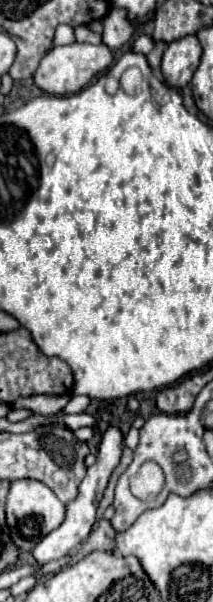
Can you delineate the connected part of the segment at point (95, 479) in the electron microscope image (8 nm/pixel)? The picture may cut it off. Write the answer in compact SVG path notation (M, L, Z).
M110 427L104 437L102 437L102 443L100 443L100 451L98 451L98 459L92 467L88 467L88 473L84 477L84 481L80 483L78 487L78 497L72 499L68 505L66 505L66 519L64 523L50 531L36 547L34 547L34 559L38 563L48 563L48 561L54 561L54 559L62 559L66 555L70 555L72 551L76 551L82 541L90 535L92 531L92 525L96 521L96 511L98 511L98 503L106 491L106 485L108 485L108 479L112 475L112 471L116 469L118 461L120 461L120 453L122 453L122 433L118 427Z

